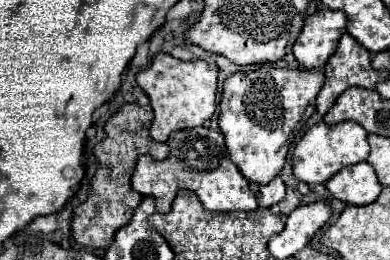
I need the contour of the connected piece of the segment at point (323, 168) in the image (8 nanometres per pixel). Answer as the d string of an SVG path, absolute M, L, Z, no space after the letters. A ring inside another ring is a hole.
M324 121L310 127L306 135L298 141L292 157L292 171L294 177L306 185L316 185L316 183L326 183L332 175L336 175L340 169L348 165L356 165L366 161L370 147L368 147L368 133L354 121L346 123L336 123L336 125L326 125Z

